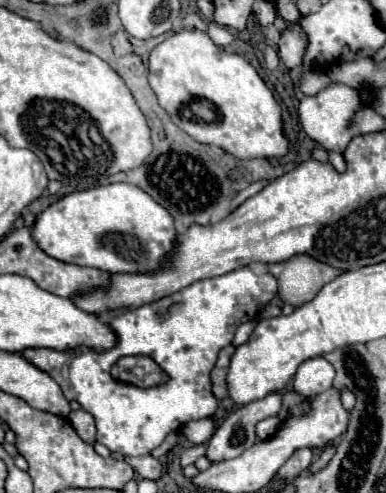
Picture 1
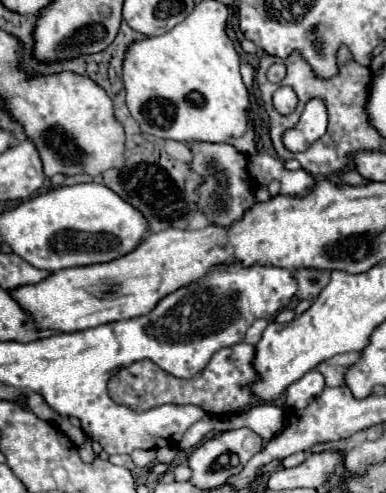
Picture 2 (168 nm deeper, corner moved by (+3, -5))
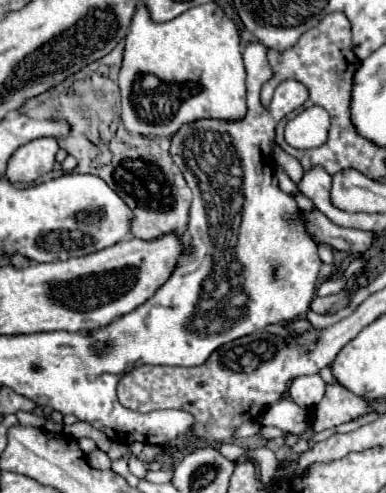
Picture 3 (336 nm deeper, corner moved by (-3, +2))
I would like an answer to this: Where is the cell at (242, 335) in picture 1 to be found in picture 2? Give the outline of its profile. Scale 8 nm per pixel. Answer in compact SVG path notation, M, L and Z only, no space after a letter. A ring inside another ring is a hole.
M257 320L249 330L247 330L247 334L245 334L245 342L247 344L257 344L259 340L261 340L261 334L263 334L263 330L267 328L267 320Z

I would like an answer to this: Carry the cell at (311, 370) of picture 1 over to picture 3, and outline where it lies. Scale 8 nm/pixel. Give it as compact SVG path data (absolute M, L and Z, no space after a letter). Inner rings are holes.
M319 373L295 377L295 379L291 381L289 395L291 395L291 399L293 399L299 407L311 409L311 407L315 407L315 405L323 399L323 395L325 395L325 381L321 379Z

